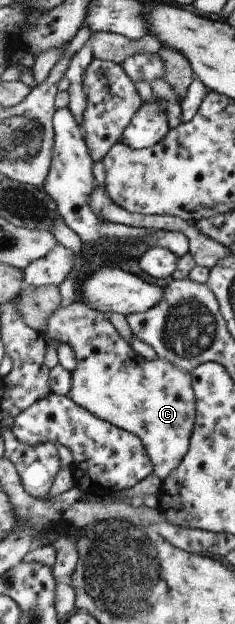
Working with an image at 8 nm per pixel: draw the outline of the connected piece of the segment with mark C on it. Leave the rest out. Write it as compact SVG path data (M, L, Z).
M76 301L60 306L47 320L47 328L43 335L48 341L56 339L65 343L75 355L75 368L70 372L67 396L92 415L136 435L147 451L152 472L163 480L187 452L194 427L195 397L190 374L158 357L152 361L144 360L118 335L107 315L86 307L82 302Z

